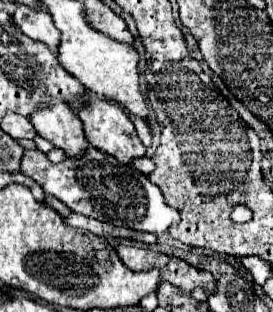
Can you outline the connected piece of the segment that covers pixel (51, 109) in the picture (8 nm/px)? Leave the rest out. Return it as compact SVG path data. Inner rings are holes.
M50 99L48 105L32 111L30 123L40 137L50 139L54 147L64 149L68 157L80 157L90 145L84 137L82 121L62 99Z

